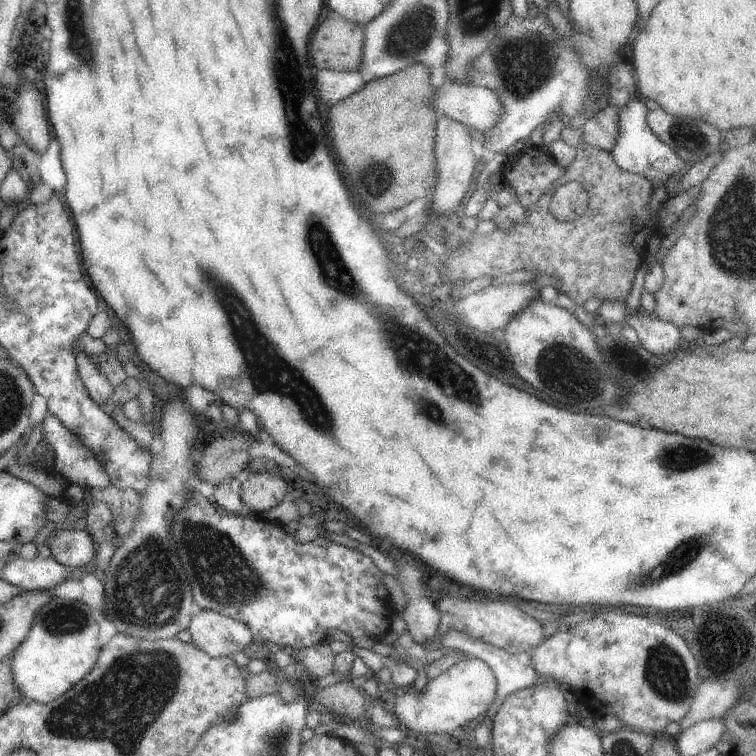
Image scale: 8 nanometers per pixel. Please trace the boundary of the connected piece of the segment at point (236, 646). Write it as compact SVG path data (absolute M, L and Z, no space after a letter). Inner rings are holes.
M198 610L188 624L190 642L213 658L233 656L252 640L249 628L212 610Z

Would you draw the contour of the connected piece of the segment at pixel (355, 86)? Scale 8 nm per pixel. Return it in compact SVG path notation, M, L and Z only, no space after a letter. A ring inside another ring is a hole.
M313 70L315 94L321 102L332 105L361 90L366 78L360 71Z

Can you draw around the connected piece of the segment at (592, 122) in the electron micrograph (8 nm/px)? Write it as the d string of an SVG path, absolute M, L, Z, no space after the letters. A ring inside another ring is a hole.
M607 105L581 127L581 142L611 152L617 138L617 106Z

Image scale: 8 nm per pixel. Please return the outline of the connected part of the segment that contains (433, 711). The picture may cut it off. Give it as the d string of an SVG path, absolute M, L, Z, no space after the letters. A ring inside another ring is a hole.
M478 658L457 660L439 676L426 680L421 688L406 687L393 698L394 717L401 729L413 739L424 740L427 734L447 735L478 716L484 716L495 698L496 682L491 669Z

